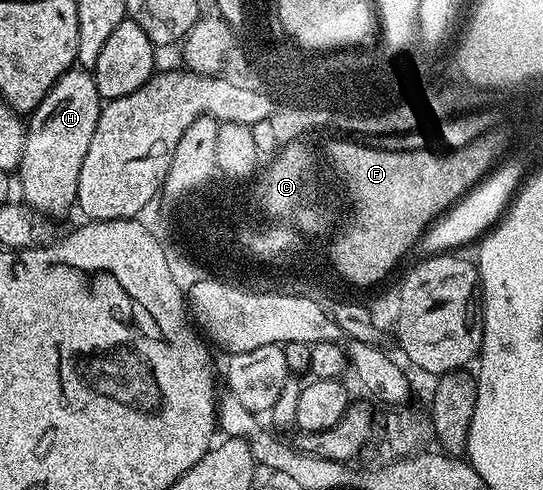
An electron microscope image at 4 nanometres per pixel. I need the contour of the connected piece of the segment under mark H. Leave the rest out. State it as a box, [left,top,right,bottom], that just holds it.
[18,66,102,218]

